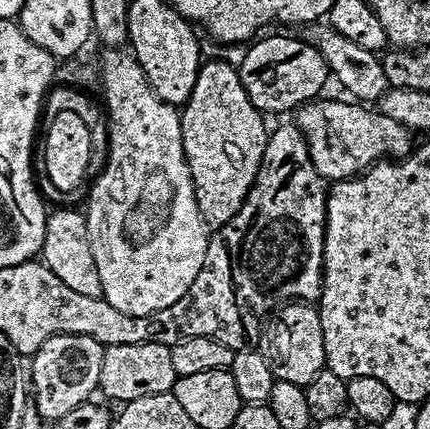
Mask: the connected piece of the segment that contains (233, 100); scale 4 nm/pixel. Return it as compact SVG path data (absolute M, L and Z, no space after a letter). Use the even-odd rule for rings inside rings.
M214 59L203 62L198 69L196 85L192 85L192 93L181 108L182 145L184 157L188 161L188 169L192 173L192 185L196 193L196 205L200 209L202 219L211 228L217 229L225 225L244 205L254 178L262 164L264 145L268 127L262 124L263 116L248 101L244 87L240 85L237 66L232 62L221 63Z

